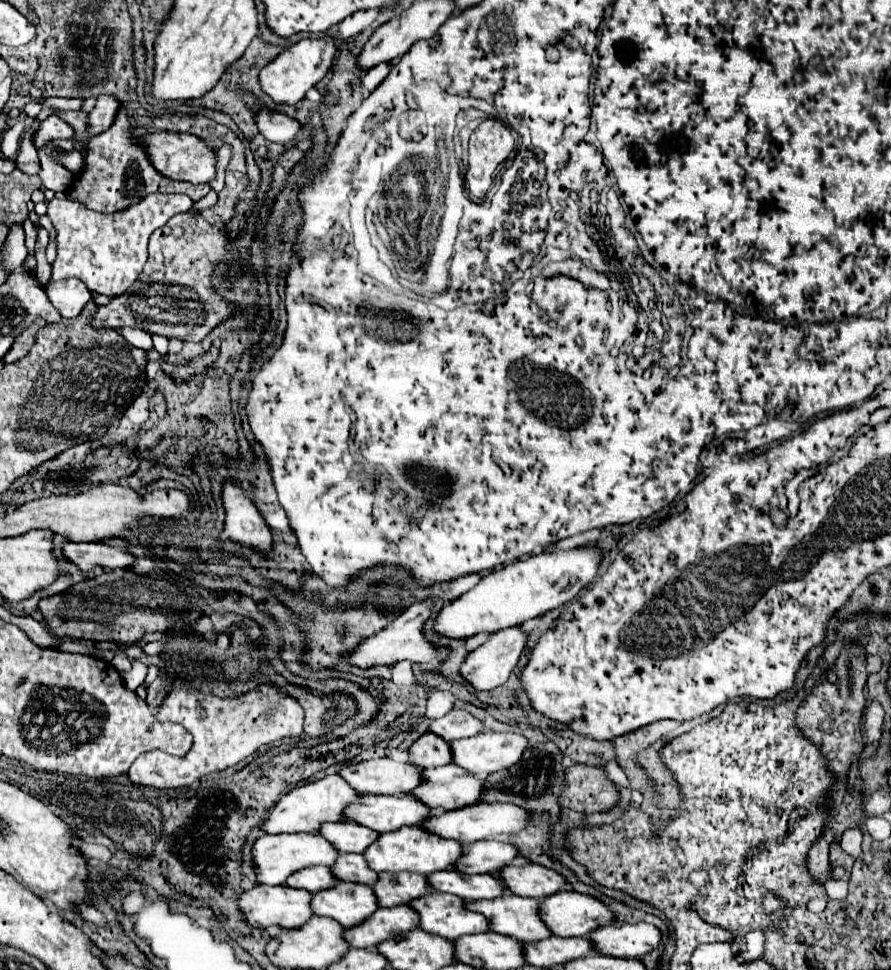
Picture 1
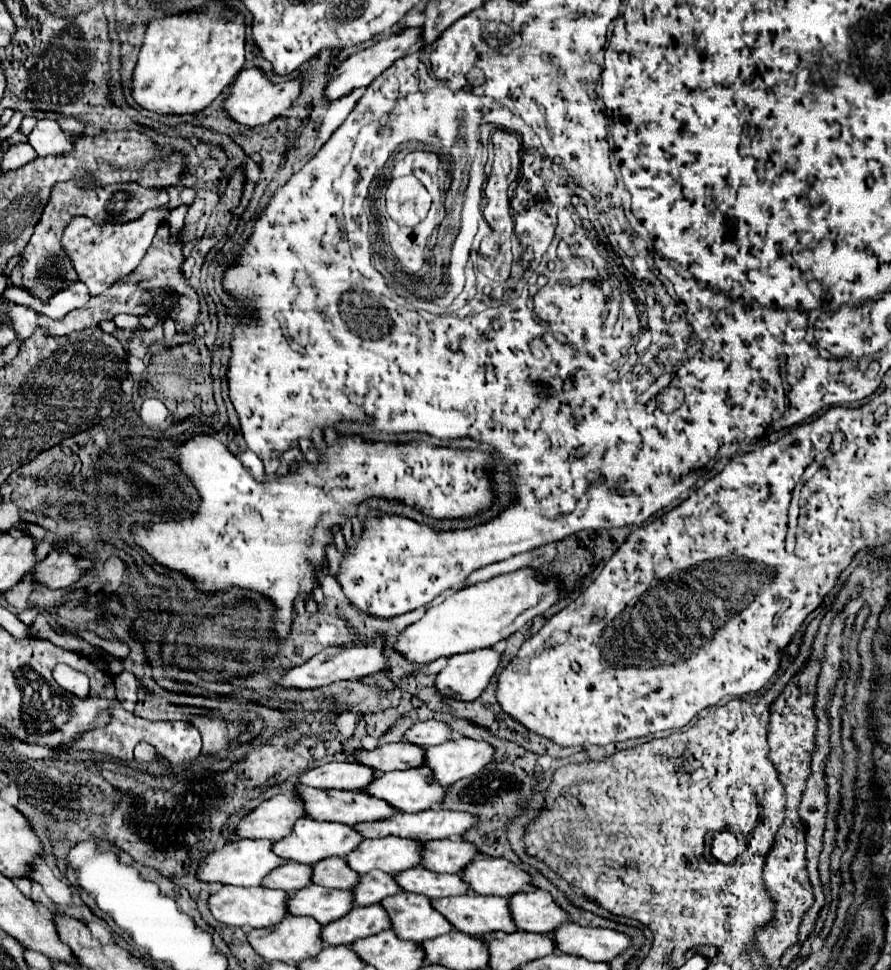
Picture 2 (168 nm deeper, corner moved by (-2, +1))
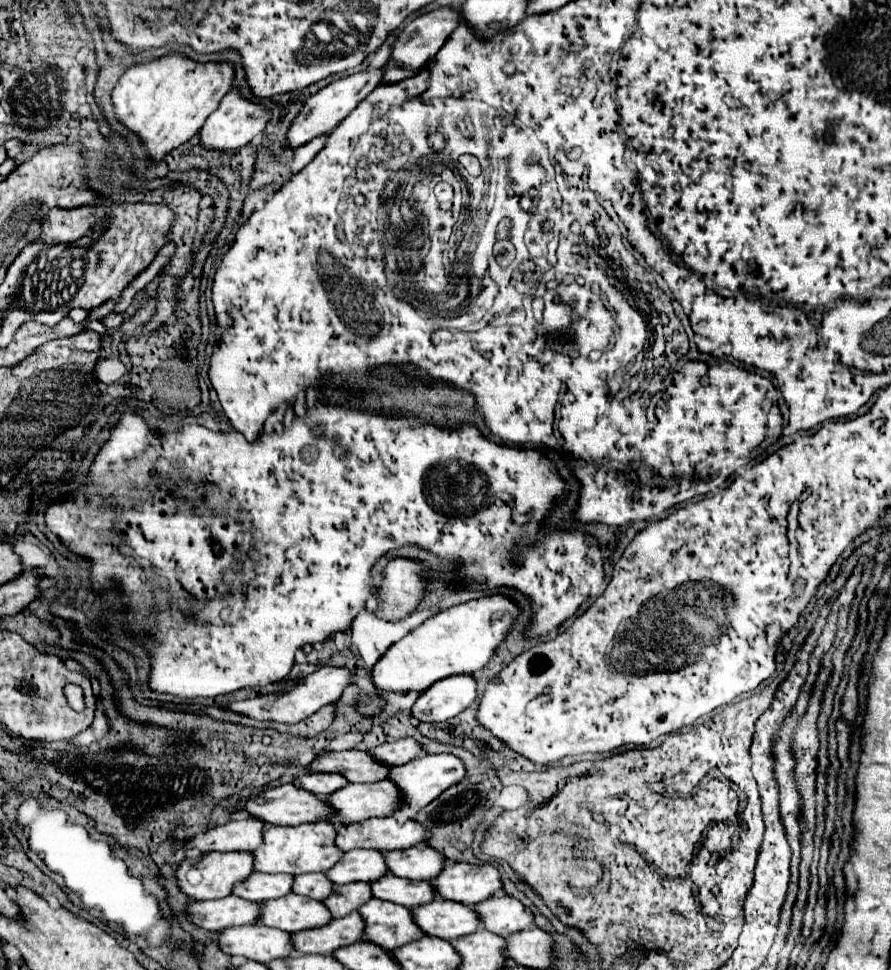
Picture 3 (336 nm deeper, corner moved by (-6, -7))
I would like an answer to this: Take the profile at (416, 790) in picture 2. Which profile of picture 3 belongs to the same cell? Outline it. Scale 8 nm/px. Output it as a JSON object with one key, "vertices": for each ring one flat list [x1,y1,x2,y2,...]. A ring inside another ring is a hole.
{"vertices":[[378,781,370,785,350,783,332,793,328,803,334,805,336,817,332,823,358,823,372,817,390,817,406,805,402,791,392,781]]}

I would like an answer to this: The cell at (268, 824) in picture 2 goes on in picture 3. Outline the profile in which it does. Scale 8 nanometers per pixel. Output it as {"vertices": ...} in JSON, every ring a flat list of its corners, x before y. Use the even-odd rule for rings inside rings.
{"vertices":[[248,815,196,835,186,843,186,849,198,847,200,851,254,851,262,845,264,829,264,821]]}

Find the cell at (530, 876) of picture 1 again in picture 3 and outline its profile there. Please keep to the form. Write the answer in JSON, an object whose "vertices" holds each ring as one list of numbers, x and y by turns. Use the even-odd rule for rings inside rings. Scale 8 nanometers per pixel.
{"vertices":[[456,863,446,865,440,877,432,879,436,891,450,901,458,901,464,905,478,905,480,901,490,899,494,893,502,891,500,871,492,865,468,865]]}

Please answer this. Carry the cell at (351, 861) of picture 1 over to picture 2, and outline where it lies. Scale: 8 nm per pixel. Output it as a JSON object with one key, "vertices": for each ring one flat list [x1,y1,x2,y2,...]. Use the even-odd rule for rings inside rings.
{"vertices":[[330,857,324,861,318,861,312,867,312,883,330,887,330,889,352,889,358,883,360,875,354,873,344,859]]}

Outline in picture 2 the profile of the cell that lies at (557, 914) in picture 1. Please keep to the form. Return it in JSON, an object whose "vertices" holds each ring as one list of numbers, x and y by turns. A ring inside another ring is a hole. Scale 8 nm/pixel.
{"vertices":[[528,887,516,897,508,899,512,919,516,921,516,929,532,931,532,933,552,933,556,927,570,921,566,911,562,911,550,893]]}

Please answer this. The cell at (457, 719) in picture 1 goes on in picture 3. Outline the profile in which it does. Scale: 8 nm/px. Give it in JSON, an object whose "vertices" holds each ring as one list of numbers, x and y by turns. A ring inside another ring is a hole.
{"vertices":[[406,737,406,739,398,739,398,741,388,741,376,749,370,751,380,763,386,763,386,765,404,765,420,755,424,755,424,747,412,739,412,737]]}

